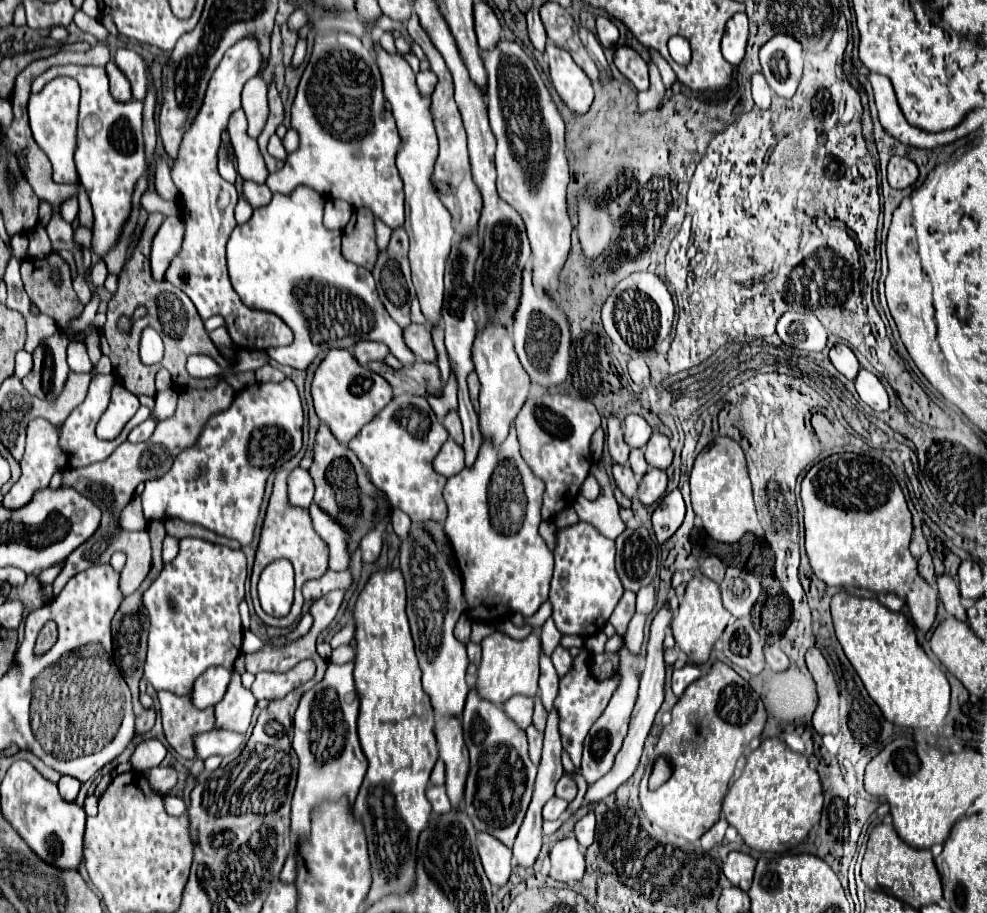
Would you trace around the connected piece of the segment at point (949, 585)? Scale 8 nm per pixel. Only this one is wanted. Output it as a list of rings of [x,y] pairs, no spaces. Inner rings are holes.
[[[942,574],[942,576],[938,576],[936,586],[938,586],[940,600],[942,600],[946,612],[948,612],[950,616],[958,618],[960,622],[966,622],[966,620],[968,620],[968,618],[966,618],[966,610],[964,610],[962,604],[960,604],[960,592],[958,592],[958,586],[956,586],[954,578],[948,576],[948,574]]]

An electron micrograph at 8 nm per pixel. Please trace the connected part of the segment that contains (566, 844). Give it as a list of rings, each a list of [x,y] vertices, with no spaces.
[[[574,836],[558,840],[550,850],[550,878],[574,884],[584,876],[584,854]]]

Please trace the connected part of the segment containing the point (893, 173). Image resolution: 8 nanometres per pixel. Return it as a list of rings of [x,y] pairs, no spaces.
[[[892,156],[888,162],[888,184],[896,190],[904,190],[912,186],[918,178],[918,168],[912,160]]]

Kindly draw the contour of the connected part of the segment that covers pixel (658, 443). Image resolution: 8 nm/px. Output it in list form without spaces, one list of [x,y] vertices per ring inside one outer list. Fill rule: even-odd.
[[[660,432],[652,434],[652,438],[648,440],[648,444],[644,448],[644,454],[646,454],[646,462],[652,468],[660,468],[660,470],[666,470],[672,464],[672,456],[674,456],[674,452],[668,444],[668,438]]]

